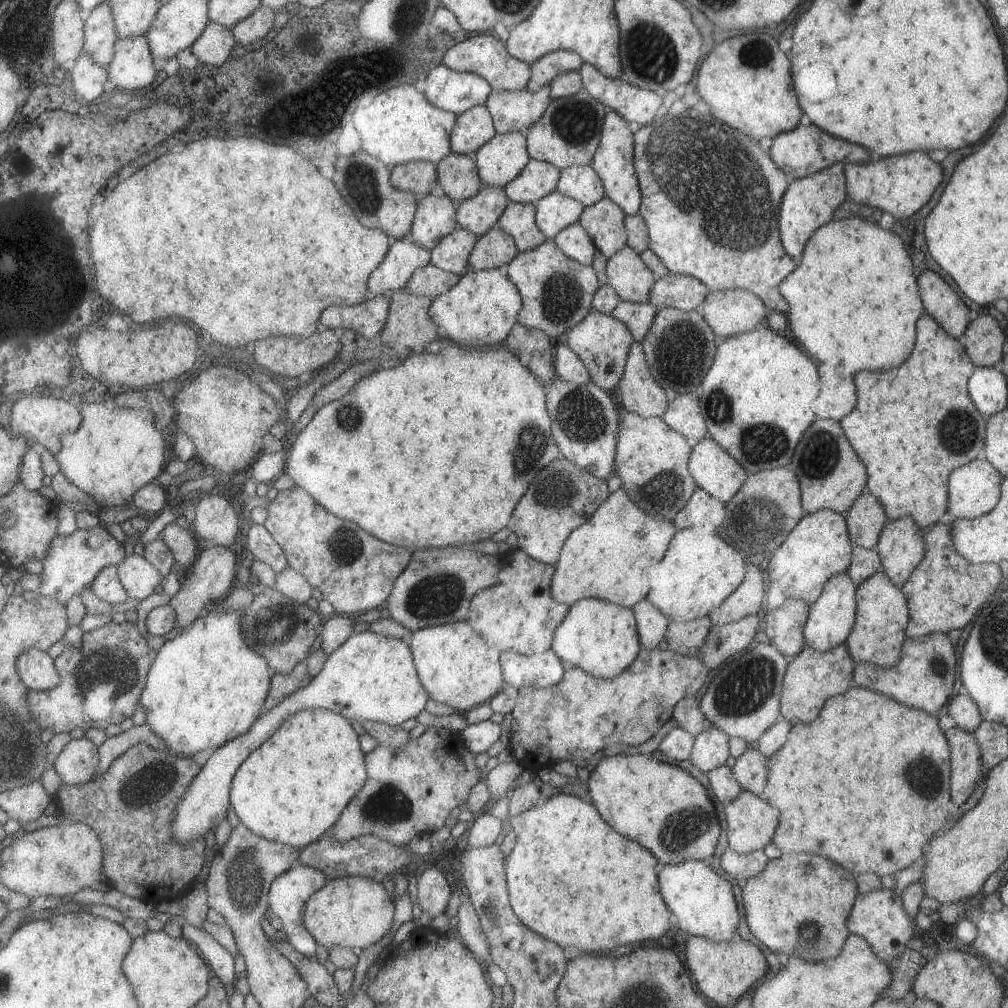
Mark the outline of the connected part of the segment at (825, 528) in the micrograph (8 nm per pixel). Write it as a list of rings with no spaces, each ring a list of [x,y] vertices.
[[[829,509],[806,513],[787,538],[771,552],[768,578],[777,584],[785,597],[805,601],[810,606],[819,598],[824,582],[830,576],[846,572],[852,547],[844,515]]]

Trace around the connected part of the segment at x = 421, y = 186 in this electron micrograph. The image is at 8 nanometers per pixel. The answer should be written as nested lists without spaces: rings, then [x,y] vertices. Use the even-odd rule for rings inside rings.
[[[409,161],[390,168],[390,185],[415,196],[429,195],[437,182],[436,167],[429,161]]]

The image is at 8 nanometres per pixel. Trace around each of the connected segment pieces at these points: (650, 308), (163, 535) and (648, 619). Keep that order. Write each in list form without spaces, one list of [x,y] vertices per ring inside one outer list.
[[[620,300],[611,310],[610,315],[628,328],[635,343],[640,343],[649,330],[656,312],[657,308],[650,302],[630,303]]]
[[[170,522],[160,531],[159,538],[172,552],[175,561],[181,564],[177,573],[179,580],[183,579],[188,568],[196,559],[196,554],[201,548],[198,539],[190,529],[183,529],[174,522]]]
[[[645,599],[632,606],[641,649],[657,649],[664,646],[664,636],[669,619],[663,616]]]

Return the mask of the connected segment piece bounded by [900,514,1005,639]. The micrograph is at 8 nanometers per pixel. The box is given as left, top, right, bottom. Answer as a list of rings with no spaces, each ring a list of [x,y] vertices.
[[[944,515],[931,530],[921,530],[924,555],[900,588],[906,598],[909,622],[905,629],[907,639],[914,639],[934,632],[948,633],[963,628],[985,603],[993,597],[995,588],[1005,582],[1000,576],[997,563],[971,564],[959,556],[951,542],[953,520]]]

